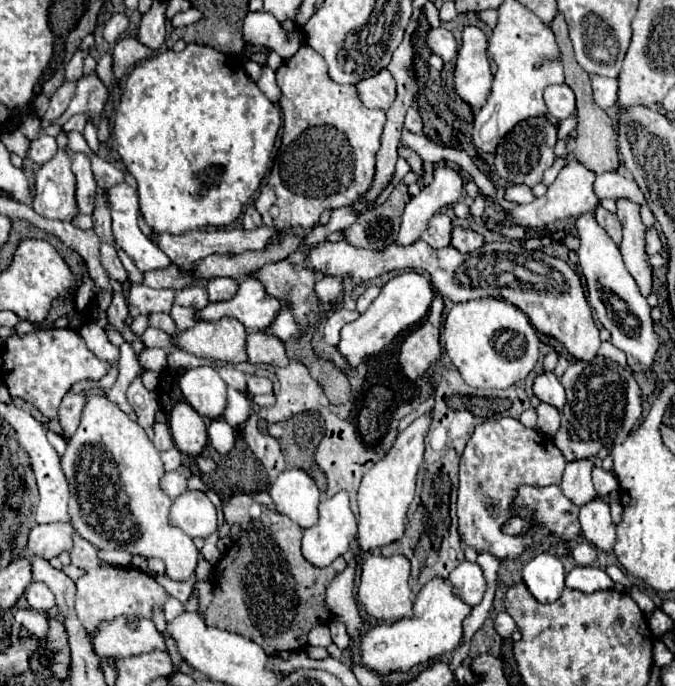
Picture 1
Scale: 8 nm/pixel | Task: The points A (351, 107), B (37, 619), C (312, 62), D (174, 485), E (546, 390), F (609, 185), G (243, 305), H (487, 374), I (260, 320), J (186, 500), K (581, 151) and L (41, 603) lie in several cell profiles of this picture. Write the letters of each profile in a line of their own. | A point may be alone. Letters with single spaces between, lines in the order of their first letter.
A C
B
D
E
F
G I
H
J
K
L

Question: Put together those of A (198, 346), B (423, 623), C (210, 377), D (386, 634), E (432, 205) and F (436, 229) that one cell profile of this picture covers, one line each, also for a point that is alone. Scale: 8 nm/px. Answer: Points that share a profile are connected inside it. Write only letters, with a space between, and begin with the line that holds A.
A
B D
C
E
F

